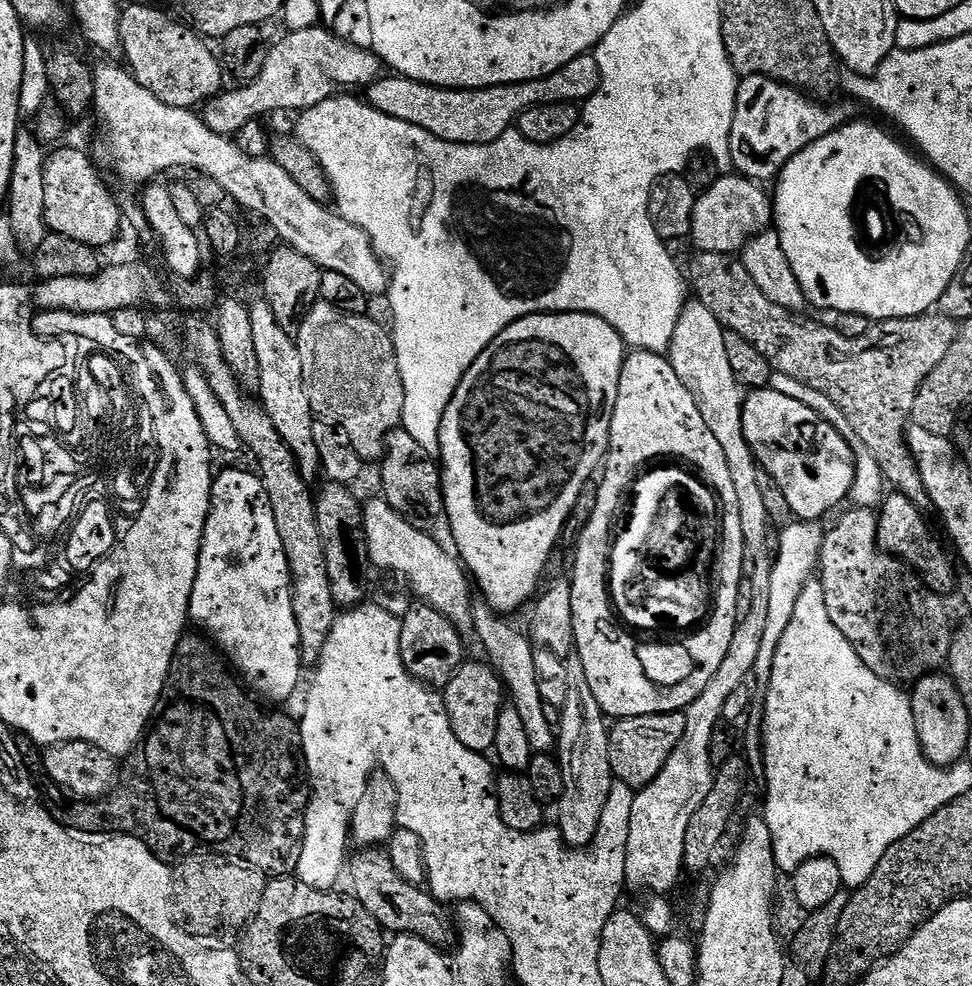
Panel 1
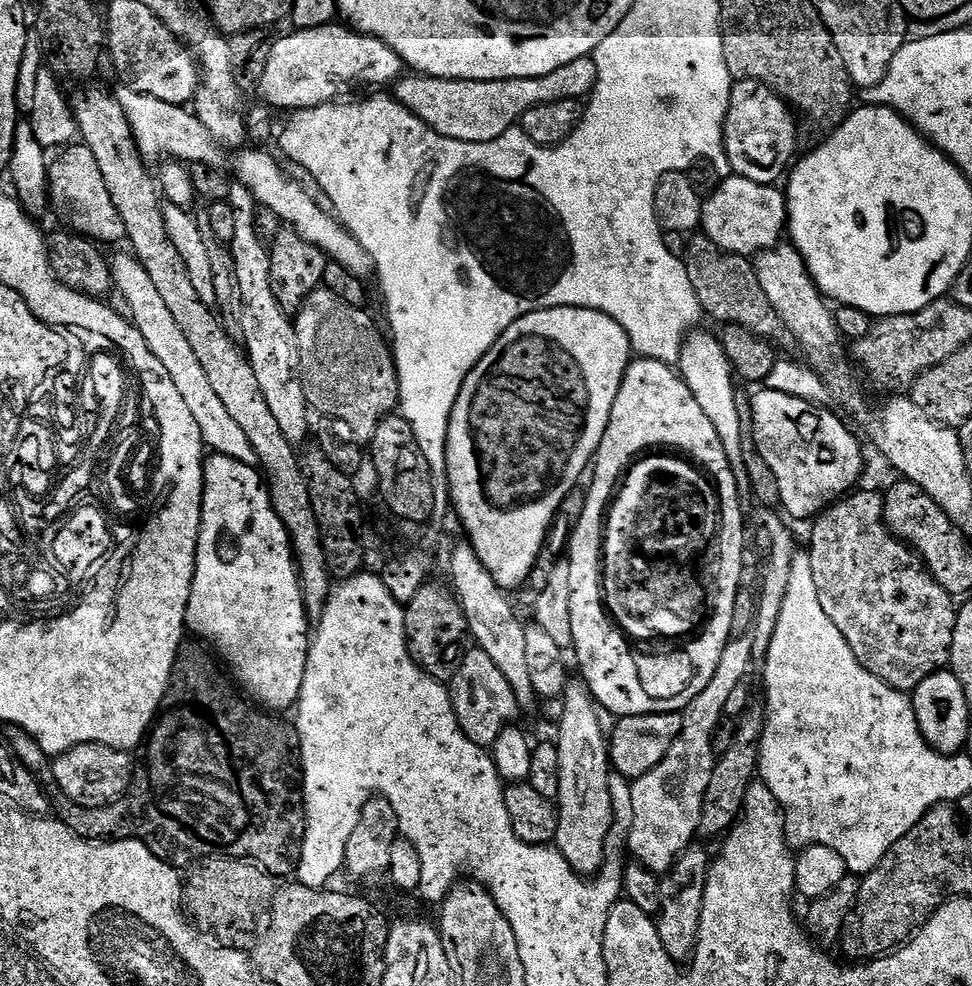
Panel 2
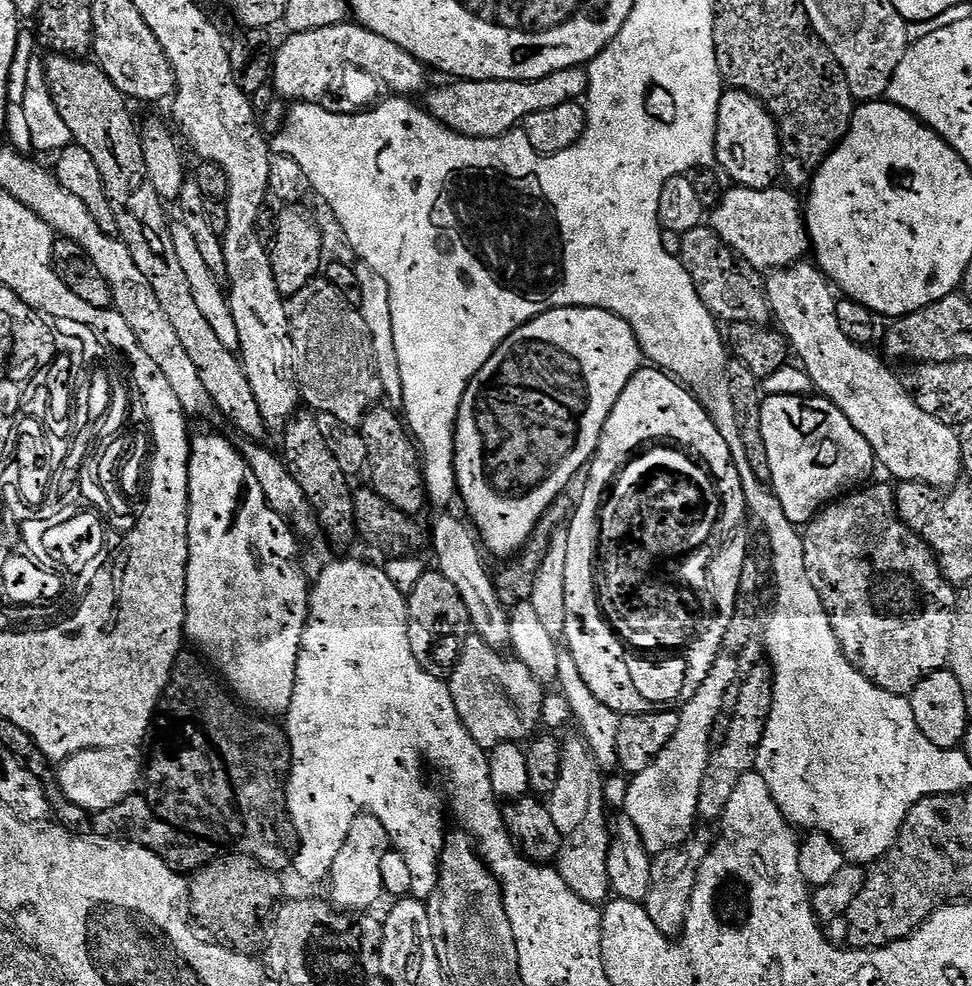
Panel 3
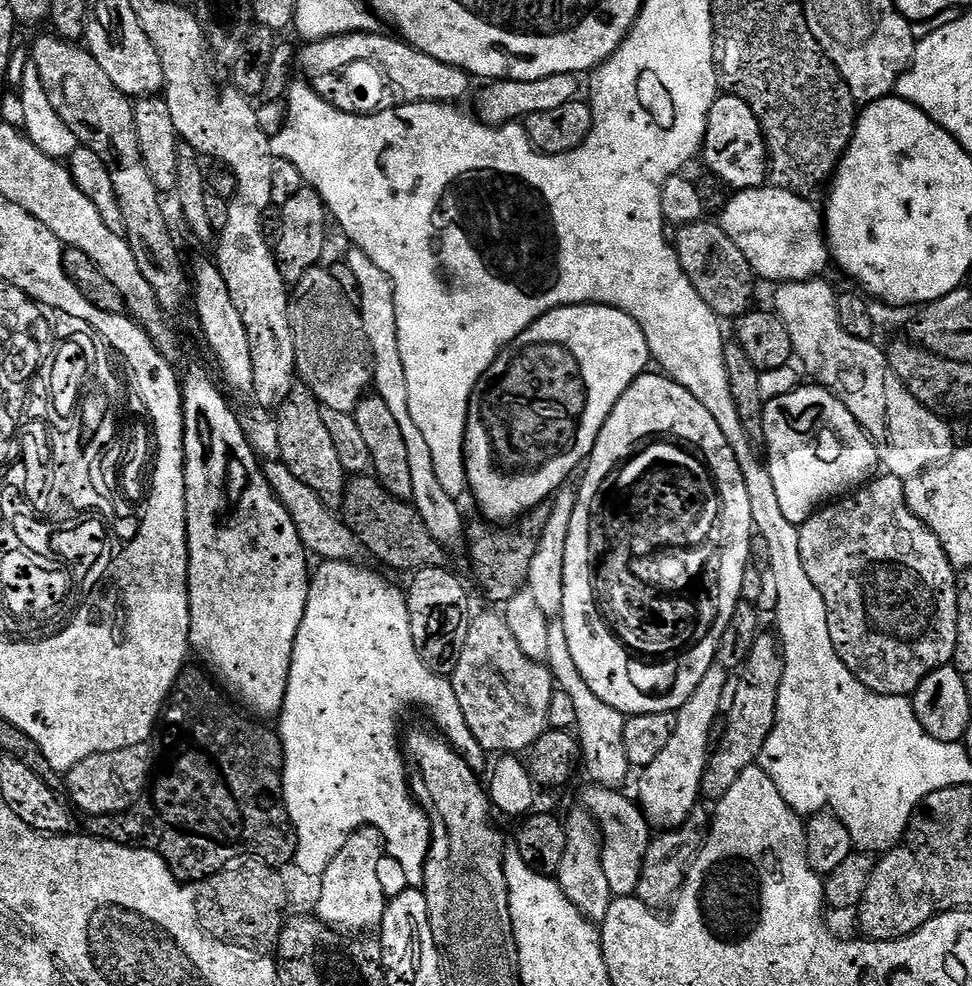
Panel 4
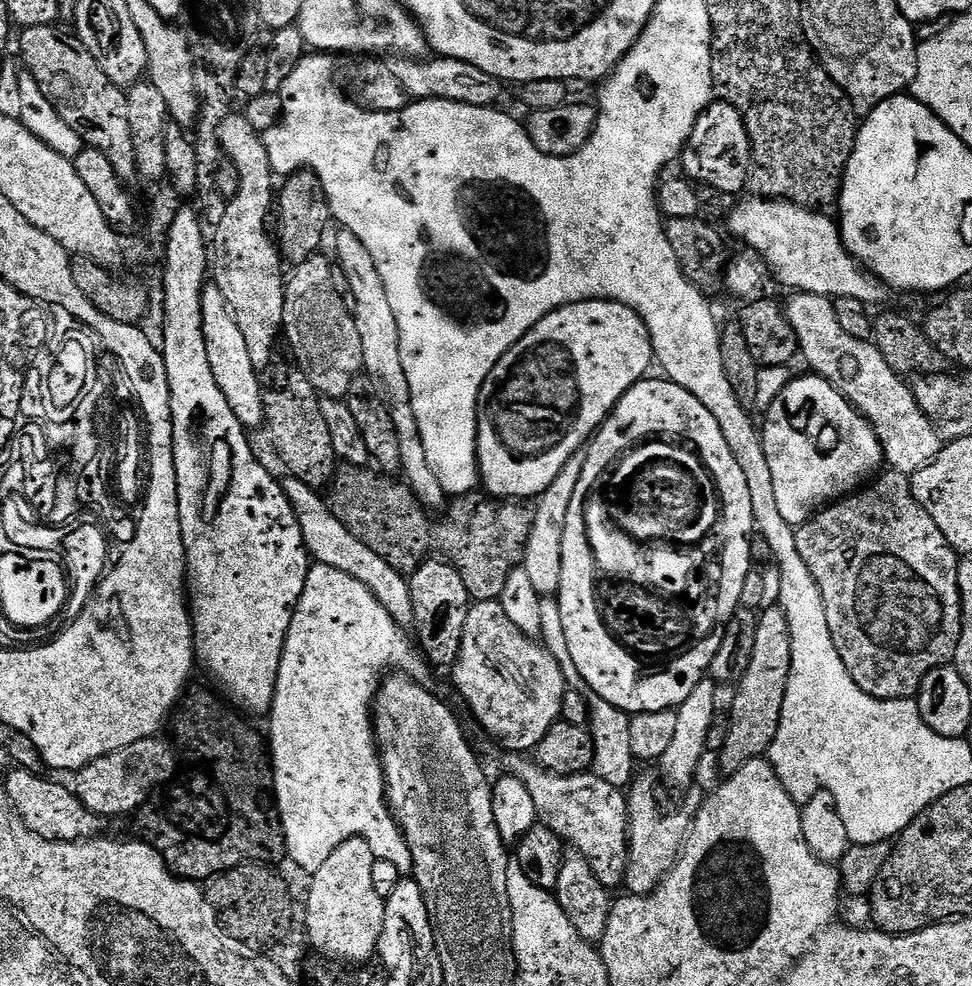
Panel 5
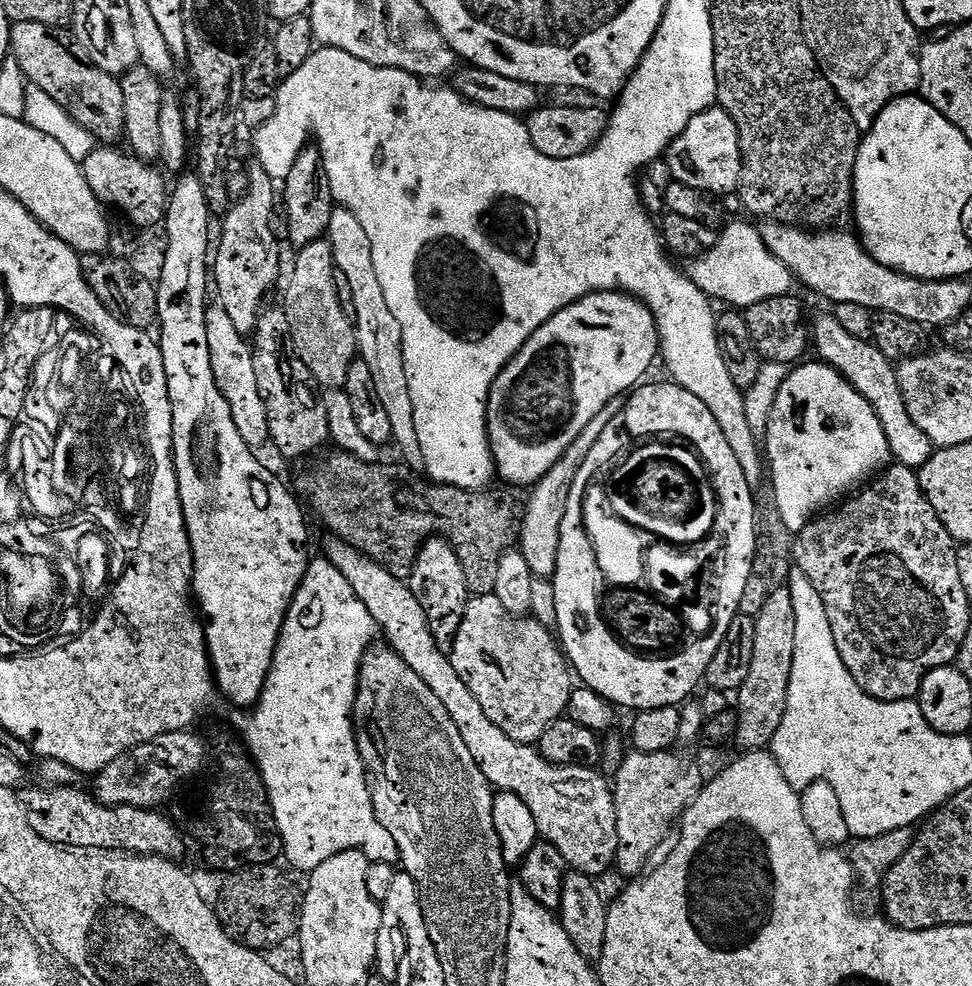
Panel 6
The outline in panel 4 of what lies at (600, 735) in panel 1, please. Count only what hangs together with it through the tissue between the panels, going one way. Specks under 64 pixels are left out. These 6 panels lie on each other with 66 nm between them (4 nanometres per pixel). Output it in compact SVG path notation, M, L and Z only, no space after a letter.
M577 810L568 818L565 817L564 830L564 852L554 878L566 898L578 907L579 912L584 917L595 924L603 923L614 897L606 879L605 870L602 868L600 840L595 821L587 812Z

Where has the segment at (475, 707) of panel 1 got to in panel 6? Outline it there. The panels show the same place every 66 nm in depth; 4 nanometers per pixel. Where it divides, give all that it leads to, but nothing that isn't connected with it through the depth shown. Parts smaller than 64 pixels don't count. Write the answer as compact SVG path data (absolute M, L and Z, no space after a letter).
M494 594L490 596L472 596L469 599L466 606L466 614L462 618L462 626L458 626L458 634L450 645L450 657L454 668L461 676L463 682L470 688L470 693L474 694L479 705L482 706L482 711L486 714L486 717L494 726L498 726L502 733L512 738L514 742L533 746L539 745L542 734L546 734L548 727L567 713L570 694L574 687L574 673L568 663L568 657L564 654L564 649L558 643L557 637L553 635L546 625L539 624L534 618L510 614L510 610L506 610L506 606L502 606L502 602Z

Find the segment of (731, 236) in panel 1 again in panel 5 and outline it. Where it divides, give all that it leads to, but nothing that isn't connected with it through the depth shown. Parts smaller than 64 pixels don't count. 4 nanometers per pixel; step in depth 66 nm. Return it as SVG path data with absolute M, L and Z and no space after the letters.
M755 194L749 195L749 197L749 200L742 201L741 204L729 214L728 228L733 232L734 235L737 236L738 239L741 240L742 243L744 243L743 247L745 249L755 252L756 255L768 265L774 280L776 276L778 283L785 284L786 287L792 288L788 290L799 290L802 292L809 292L810 294L818 294L819 296L827 296L833 301L837 300L838 298L858 298L858 302L862 302L863 304L869 306L875 306L875 304L884 304L887 302L888 295L890 295L890 289L888 285L884 284L876 276L872 275L871 272L865 270L860 265L860 263L855 260L852 255L850 255L850 253L846 250L844 240L840 237L839 223L837 223L833 217L831 220L831 218L828 217L828 214L825 214L823 211L813 210L811 208L803 208L797 204L792 204L788 200L766 200L764 197L757 196Z

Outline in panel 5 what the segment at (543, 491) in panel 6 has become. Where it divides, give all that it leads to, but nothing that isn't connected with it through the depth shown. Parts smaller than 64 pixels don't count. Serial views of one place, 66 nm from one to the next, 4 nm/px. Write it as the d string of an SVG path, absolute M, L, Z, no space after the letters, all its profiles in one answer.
M587 451L576 452L562 466L562 474L550 482L547 490L540 495L536 504L534 530L530 530L530 538L524 547L522 566L526 574L530 574L530 582L534 590L543 598L556 596L562 582L562 534L566 534L566 514L570 514L570 501L574 498L574 490L578 490L578 478L582 478L582 470L586 470Z

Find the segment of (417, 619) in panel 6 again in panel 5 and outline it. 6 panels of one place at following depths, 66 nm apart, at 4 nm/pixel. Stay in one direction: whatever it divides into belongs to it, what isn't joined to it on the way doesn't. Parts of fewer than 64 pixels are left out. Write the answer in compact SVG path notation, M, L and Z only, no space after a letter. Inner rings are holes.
M288 476L283 481L283 486L286 498L294 510L294 518L298 518L298 526L302 526L302 538L308 548L309 557L317 564L334 566L334 570L342 570L358 578L376 595L378 602L386 606L397 624L413 625L412 590L405 573L394 570L394 566L390 566L386 558L378 558L378 554L374 554L374 550L370 550L366 542L354 538L354 534L350 534L350 530L346 530L342 522L338 522L327 499L317 489L306 486L306 482L293 476ZM520 754L506 756L507 771L526 786L530 791L530 798L534 798L534 810L539 823L548 827L554 834L560 836L575 851L580 852L582 858L590 864L599 882L609 890L618 889L624 883L624 875L628 866L628 798L618 787L591 772L582 775L555 775L547 772L536 761Z

